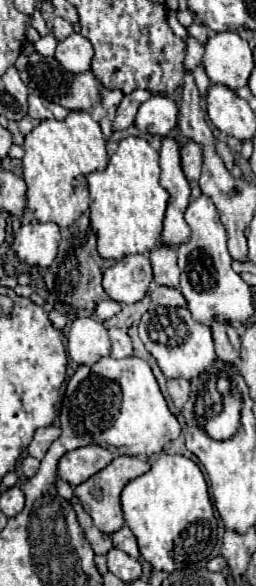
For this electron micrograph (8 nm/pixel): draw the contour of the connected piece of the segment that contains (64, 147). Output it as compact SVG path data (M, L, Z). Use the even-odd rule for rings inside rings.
M71 111L65 121L41 121L25 137L23 149L23 177L29 187L29 211L41 223L53 221L59 227L69 227L89 209L91 203L85 177L93 171L103 171L109 163L99 123L85 111Z

